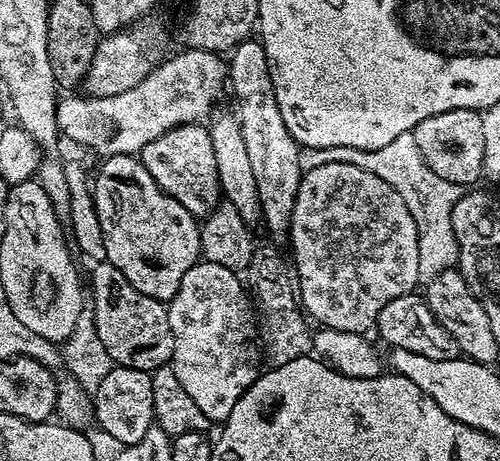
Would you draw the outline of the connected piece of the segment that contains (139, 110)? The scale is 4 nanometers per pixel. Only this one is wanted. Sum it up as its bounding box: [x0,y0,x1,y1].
[56,49,228,157]

